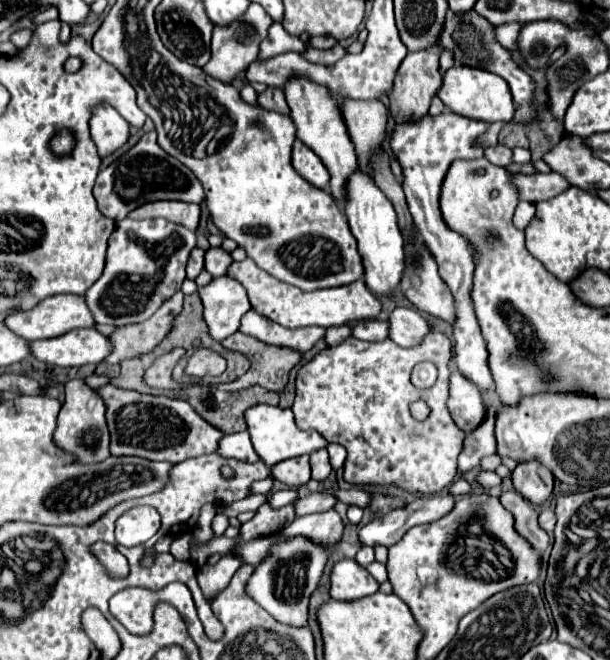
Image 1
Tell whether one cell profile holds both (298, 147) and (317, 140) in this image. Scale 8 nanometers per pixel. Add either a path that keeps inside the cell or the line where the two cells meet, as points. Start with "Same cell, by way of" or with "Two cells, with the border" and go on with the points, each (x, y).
Two cells, with the border (296, 139), (300, 139), (305, 145), (308, 145), (308, 148), (312, 149), (313, 153), (316, 153), (317, 157), (321, 158), (323, 165), (326, 167)

